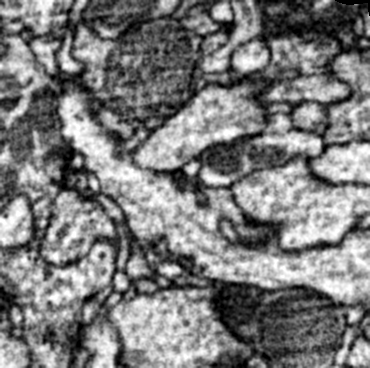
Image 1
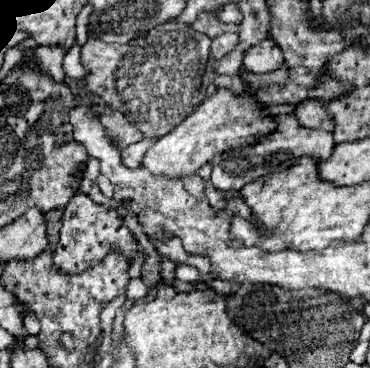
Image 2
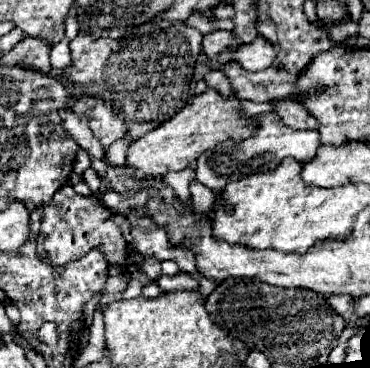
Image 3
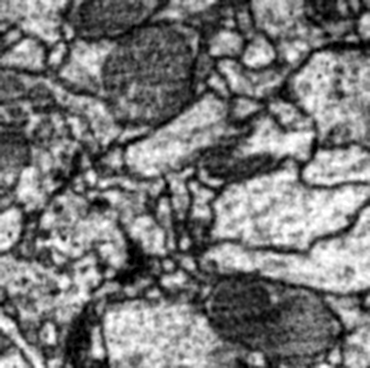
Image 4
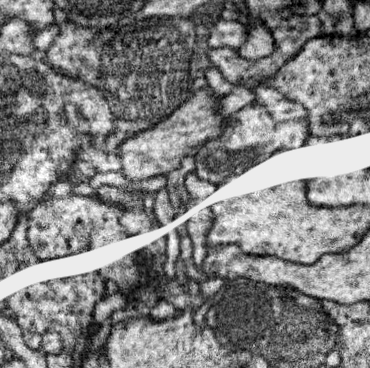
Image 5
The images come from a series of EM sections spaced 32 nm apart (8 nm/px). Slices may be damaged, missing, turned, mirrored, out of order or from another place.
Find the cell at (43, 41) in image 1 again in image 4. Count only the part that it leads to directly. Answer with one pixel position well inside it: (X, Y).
(28, 55)

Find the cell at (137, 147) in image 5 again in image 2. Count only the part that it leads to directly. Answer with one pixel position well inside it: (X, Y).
(226, 121)

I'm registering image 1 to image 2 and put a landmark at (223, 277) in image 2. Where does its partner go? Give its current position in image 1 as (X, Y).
(207, 274)

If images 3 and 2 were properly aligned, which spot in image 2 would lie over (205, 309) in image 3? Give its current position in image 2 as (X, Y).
(222, 312)

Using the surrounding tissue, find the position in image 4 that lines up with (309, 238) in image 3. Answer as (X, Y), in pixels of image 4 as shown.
(309, 238)

